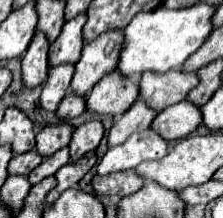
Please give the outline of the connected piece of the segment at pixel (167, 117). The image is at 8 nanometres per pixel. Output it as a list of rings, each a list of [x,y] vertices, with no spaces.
[[[182,100],[178,104],[162,110],[154,118],[150,128],[156,134],[162,134],[162,138],[166,142],[174,142],[174,140],[180,140],[180,138],[186,138],[188,134],[192,134],[200,126],[200,122],[202,122],[200,108],[190,104],[188,100]]]

